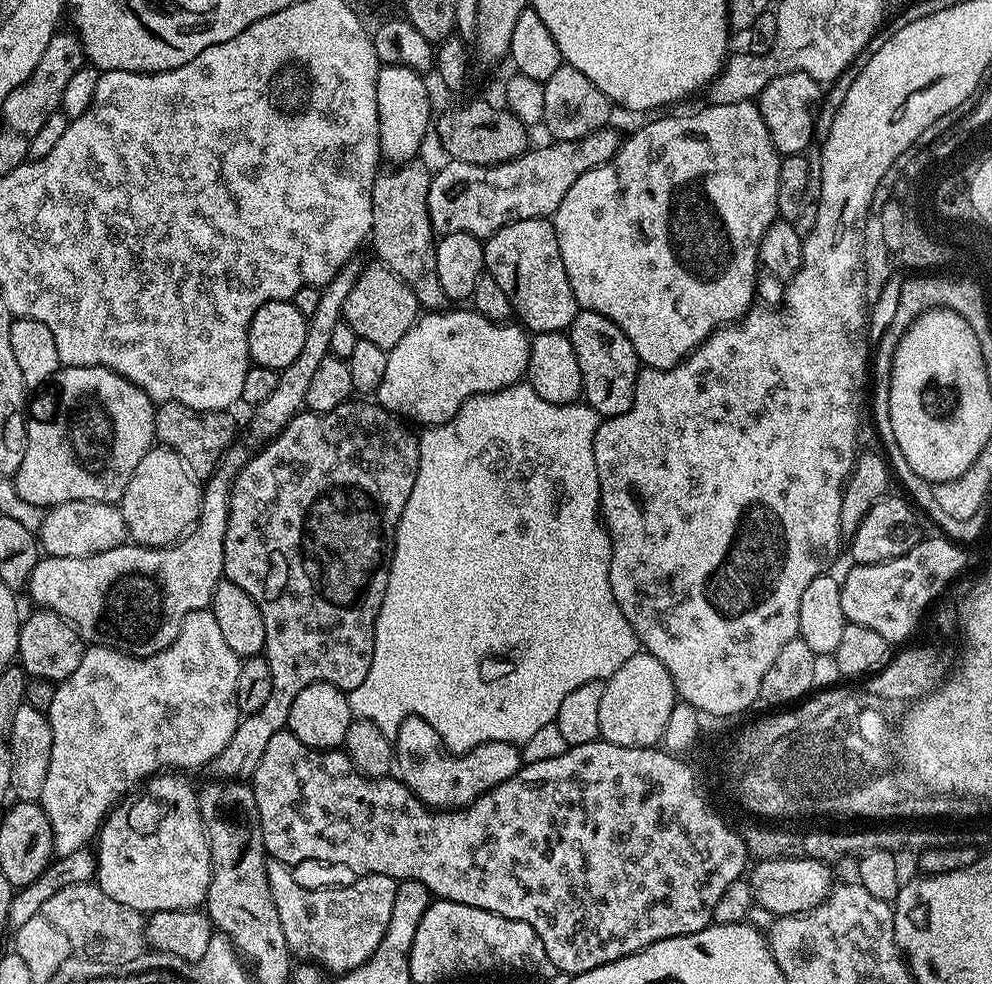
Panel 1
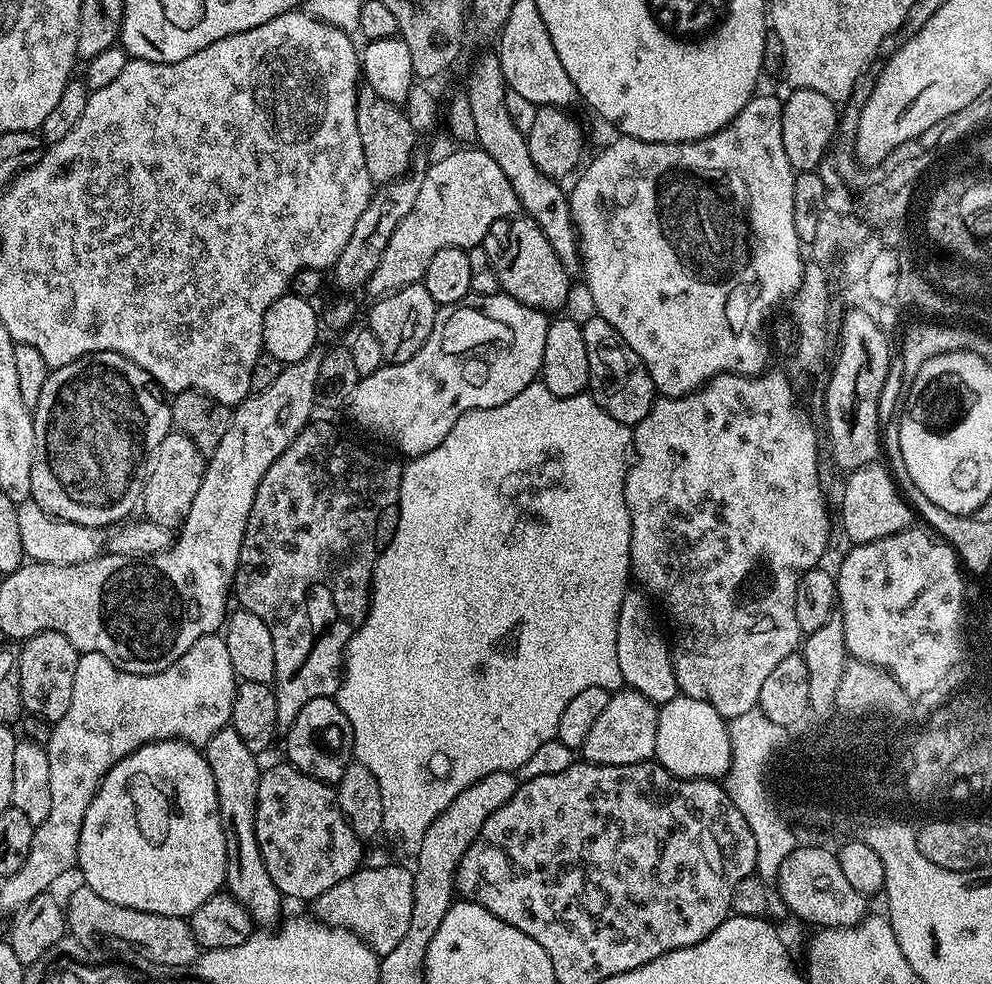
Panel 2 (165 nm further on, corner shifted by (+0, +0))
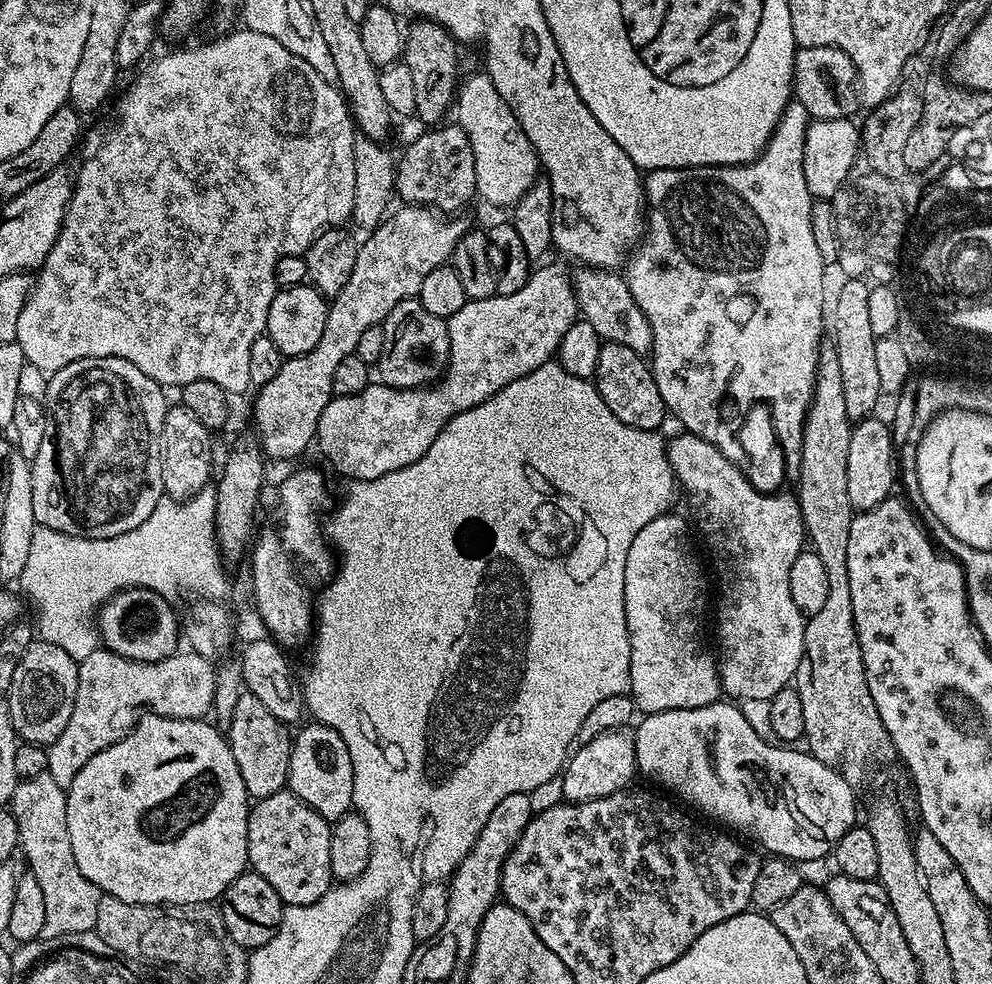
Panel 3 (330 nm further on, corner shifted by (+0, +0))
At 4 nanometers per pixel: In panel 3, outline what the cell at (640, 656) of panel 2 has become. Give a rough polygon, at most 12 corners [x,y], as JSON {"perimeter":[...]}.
{"perimeter":[[684,520],[626,554],[630,695],[641,713],[721,699],[700,641],[704,572]]}

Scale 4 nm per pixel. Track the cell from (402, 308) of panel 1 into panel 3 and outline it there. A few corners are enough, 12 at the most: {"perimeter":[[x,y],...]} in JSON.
{"perimeter":[[418,298],[398,302],[382,327],[379,379],[427,383],[448,356],[447,319]]}

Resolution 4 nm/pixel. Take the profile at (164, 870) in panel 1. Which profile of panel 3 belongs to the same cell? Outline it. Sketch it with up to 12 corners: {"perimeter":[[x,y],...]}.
{"perimeter":[[144,714],[66,789],[78,870],[210,904],[249,867],[225,733]]}

